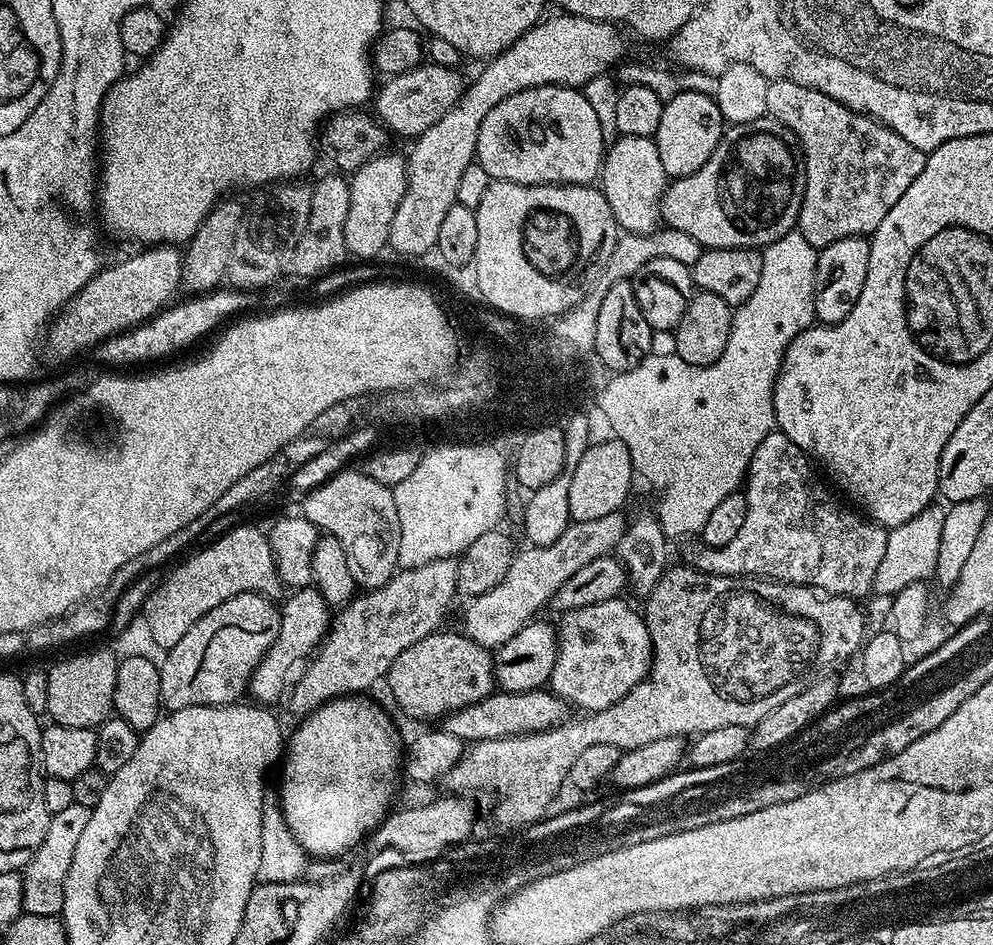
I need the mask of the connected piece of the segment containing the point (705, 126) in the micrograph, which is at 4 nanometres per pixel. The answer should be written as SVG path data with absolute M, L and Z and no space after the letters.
M679 92L674 98L665 100L662 122L658 122L654 139L668 176L679 178L694 174L694 170L702 170L725 131L726 121L715 95L707 92Z

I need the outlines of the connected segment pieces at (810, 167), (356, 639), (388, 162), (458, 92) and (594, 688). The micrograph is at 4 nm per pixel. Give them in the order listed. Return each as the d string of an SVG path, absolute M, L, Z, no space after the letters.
M770 80L766 112L789 128L800 143L806 190L798 231L817 250L830 246L830 242L842 242L842 238L871 237L926 166L926 154L910 146L902 134L894 134L894 130L860 112L851 112L822 90L810 90L810 86L798 86L798 82Z
M455 559L430 562L418 568L406 568L397 571L380 588L374 588L357 595L339 609L340 612L331 617L330 627L324 643L318 651L307 661L302 675L290 689L292 708L297 717L303 718L316 708L327 704L341 696L364 694L371 684L385 679L390 670L391 663L398 658L402 650L409 649L419 639L426 638L441 627L444 615L452 604L452 599L458 596L457 584L459 582L459 566Z
M381 154L373 160L367 160L350 176L350 214L346 214L346 246L349 257L360 262L375 261L375 256L388 248L390 224L394 222L394 214L398 214L398 202L402 202L408 189L405 157L388 155Z
M421 62L415 68L411 68L408 72L403 72L397 76L389 76L383 82L384 85L379 85L378 91L374 96L374 105L376 104L375 115L378 117L381 124L388 129L389 133L400 136L409 136L415 138L420 136L426 130L430 130L430 126L434 126L434 122L438 122L438 118L442 118L442 114L450 114L450 110L462 98L466 87L466 79L462 71L456 68L447 68L431 62Z
M624 598L582 606L573 612L563 613L561 620L564 621L558 624L560 649L554 662L550 688L557 696L568 701L569 705L576 707L577 704L580 710L588 714L600 712L634 690L634 686L638 686L638 682L648 675L648 669L652 667L652 643L648 627L643 615L637 609L635 612Z

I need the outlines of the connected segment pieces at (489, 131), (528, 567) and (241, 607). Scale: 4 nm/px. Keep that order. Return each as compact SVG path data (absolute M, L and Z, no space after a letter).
M543 84L510 94L476 132L476 160L493 180L519 184L591 185L604 167L606 137L594 106L579 88Z
M615 512L606 514L606 518L594 518L594 522L572 522L558 539L550 542L550 546L528 546L525 547L525 552L517 551L513 564L506 576L502 578L502 582L498 582L493 589L487 590L481 596L471 597L467 601L468 609L464 612L463 634L489 650L495 650L510 638L514 638L518 630L522 630L537 619L539 612L536 611L539 608L547 609L551 605L554 594L558 594L562 582L566 582L570 574L578 574L578 570L582 570L582 566L586 566L591 560L615 553L619 549L620 539L626 527L626 520L622 517L620 512Z
M247 592L222 602L222 606L214 606L210 614L198 618L198 622L182 634L182 642L174 642L174 646L163 653L164 661L159 661L161 705L168 712L177 712L190 706L237 703L243 697L240 695L248 692L254 670L270 650L274 638L278 638L280 608L272 604L275 603L261 592Z

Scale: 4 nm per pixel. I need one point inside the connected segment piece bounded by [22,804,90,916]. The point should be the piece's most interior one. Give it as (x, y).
(45, 875)

